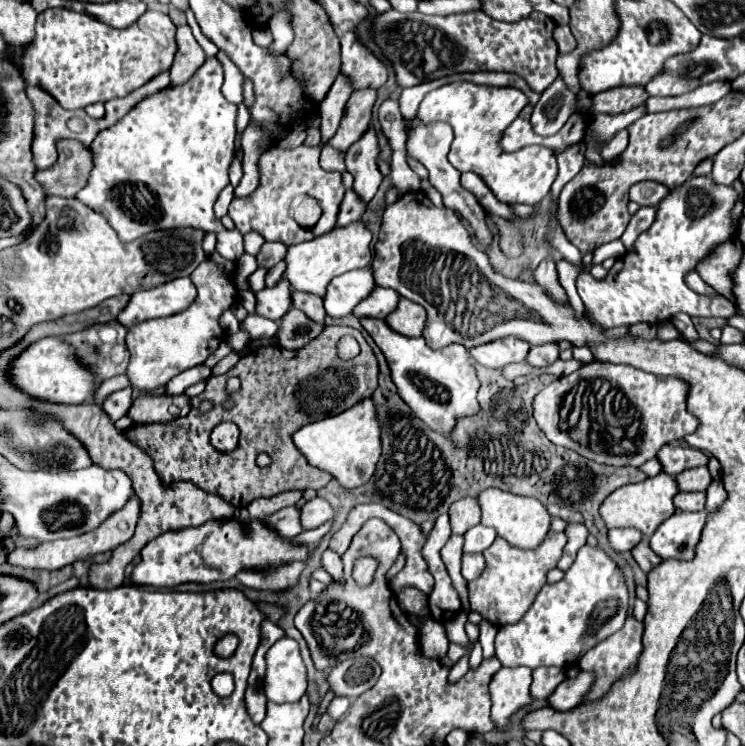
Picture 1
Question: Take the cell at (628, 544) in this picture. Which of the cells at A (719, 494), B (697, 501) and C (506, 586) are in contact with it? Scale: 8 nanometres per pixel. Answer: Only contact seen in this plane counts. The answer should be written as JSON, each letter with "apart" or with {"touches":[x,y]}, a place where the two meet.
{"A":"apart","B":"apart","C":"apart"}

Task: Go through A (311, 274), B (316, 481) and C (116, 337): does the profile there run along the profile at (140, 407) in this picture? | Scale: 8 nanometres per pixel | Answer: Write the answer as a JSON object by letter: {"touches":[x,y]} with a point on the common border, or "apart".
{"A":"apart","B":{"touches":[169,421]},"C":"apart"}

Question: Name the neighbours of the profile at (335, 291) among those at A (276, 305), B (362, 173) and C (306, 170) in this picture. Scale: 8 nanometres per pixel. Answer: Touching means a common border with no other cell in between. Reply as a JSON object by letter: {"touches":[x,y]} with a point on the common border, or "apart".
{"A":"apart","B":"apart","C":"apart"}

